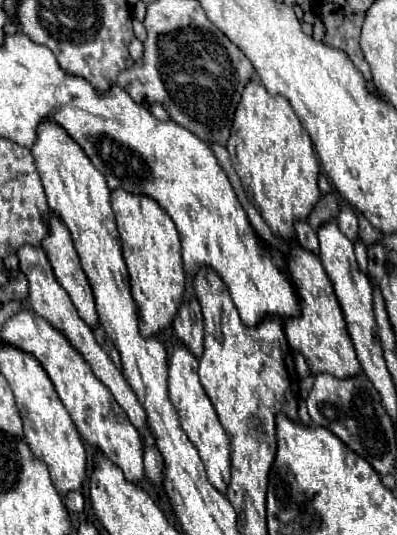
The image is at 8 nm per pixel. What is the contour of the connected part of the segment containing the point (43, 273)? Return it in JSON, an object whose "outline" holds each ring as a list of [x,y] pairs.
{"outline":[[[25,244],[25,246],[21,246],[21,248],[17,250],[17,258],[19,258],[19,270],[21,270],[21,272],[25,274],[25,278],[29,280],[29,302],[31,302],[31,308],[33,308],[39,316],[43,316],[49,324],[53,324],[59,332],[65,334],[65,338],[67,338],[67,340],[85,356],[85,360],[91,364],[95,376],[111,390],[111,394],[115,396],[115,400],[119,402],[119,406],[127,412],[129,420],[133,422],[133,426],[135,426],[135,428],[139,430],[139,434],[143,436],[143,442],[145,442],[145,456],[143,456],[143,458],[145,458],[145,472],[147,472],[147,478],[149,478],[151,482],[155,482],[155,484],[161,484],[161,480],[163,480],[163,458],[161,458],[159,450],[155,448],[153,438],[151,438],[151,432],[149,432],[149,428],[147,428],[147,424],[145,424],[145,410],[141,408],[137,396],[133,394],[133,390],[131,390],[129,384],[125,382],[121,370],[111,362],[111,358],[109,358],[109,356],[101,350],[101,346],[95,342],[93,330],[91,330],[91,328],[81,320],[81,316],[77,314],[77,308],[73,306],[69,294],[67,294],[65,288],[57,282],[57,278],[55,278],[55,274],[53,274],[53,268],[51,268],[51,264],[49,264],[49,258],[47,258],[45,250],[43,250],[41,246],[29,246],[29,244]]]}

